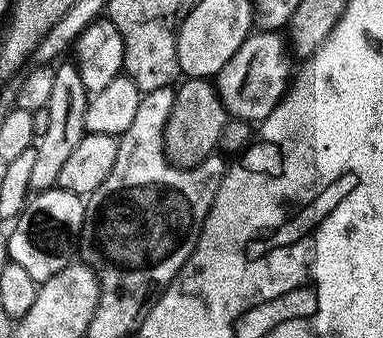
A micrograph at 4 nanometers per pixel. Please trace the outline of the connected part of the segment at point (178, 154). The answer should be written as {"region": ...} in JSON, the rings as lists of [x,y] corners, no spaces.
{"region":[[[200,77],[183,80],[177,86],[174,106],[164,127],[162,146],[167,161],[179,169],[194,169],[202,161],[207,161],[218,148],[220,131],[224,131],[227,120],[226,108],[218,98],[217,88],[209,80]]]}

